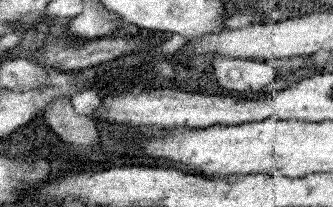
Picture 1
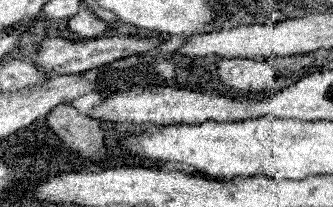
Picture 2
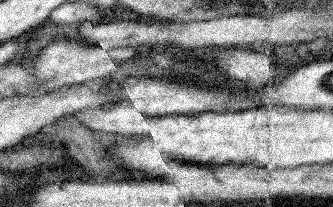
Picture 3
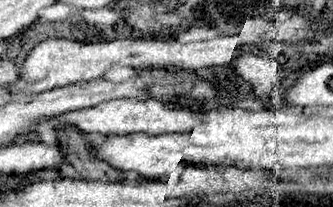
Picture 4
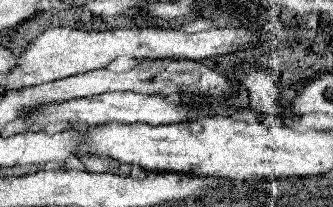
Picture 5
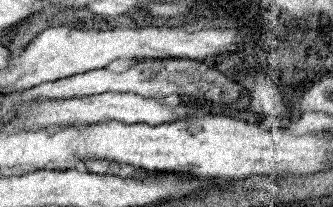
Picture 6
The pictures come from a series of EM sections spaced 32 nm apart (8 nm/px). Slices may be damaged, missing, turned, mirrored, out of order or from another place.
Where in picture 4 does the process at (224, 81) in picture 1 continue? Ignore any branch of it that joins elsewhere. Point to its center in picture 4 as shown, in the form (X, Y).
(262, 73)

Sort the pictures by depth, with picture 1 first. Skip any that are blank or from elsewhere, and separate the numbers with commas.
1, 2, 3, 4, 5, 6

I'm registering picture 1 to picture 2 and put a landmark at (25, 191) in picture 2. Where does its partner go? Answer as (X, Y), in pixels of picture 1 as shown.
(26, 192)

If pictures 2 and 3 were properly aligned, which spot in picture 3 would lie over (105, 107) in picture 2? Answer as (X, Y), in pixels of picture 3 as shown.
(107, 118)

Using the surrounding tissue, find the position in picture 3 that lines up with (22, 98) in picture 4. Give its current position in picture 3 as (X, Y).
(29, 99)

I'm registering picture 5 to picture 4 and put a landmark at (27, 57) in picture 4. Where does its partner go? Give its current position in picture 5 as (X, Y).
(30, 48)

